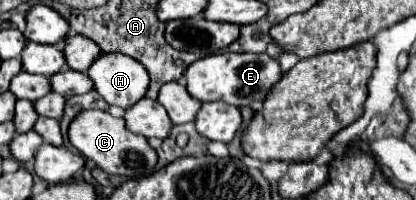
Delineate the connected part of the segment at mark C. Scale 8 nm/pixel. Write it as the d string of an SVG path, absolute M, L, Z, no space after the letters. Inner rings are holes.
M81 111L69 125L69 143L87 159L97 163L105 173L125 175L125 177L145 177L153 171L157 163L155 149L145 137L131 133L123 119L111 117L107 111Z

